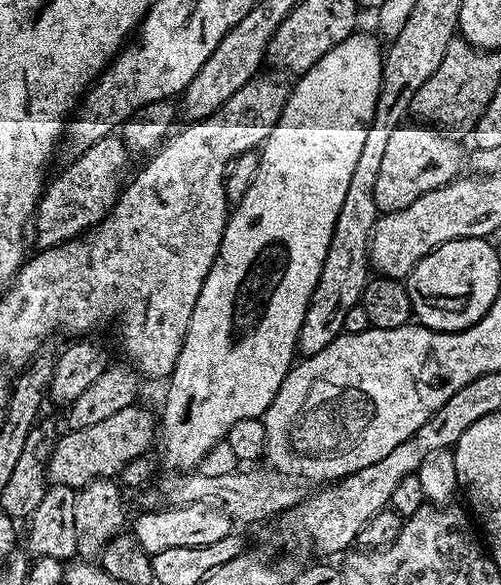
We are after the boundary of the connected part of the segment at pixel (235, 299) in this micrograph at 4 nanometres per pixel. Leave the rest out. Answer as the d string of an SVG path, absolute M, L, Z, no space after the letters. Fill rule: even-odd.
M357 31L351 33L347 39L342 43L338 43L338 47L331 49L326 55L322 55L322 59L314 67L310 67L310 71L299 74L298 80L300 81L295 86L291 86L288 102L286 107L282 111L282 115L278 119L278 123L270 131L270 135L264 141L262 148L259 150L260 162L258 163L258 171L254 175L254 179L250 183L250 187L242 195L240 202L231 210L228 225L224 228L224 238L220 244L220 250L218 255L214 259L214 263L210 267L210 275L206 275L206 283L202 283L202 291L198 295L198 303L194 303L194 315L190 315L190 327L186 331L186 339L182 343L182 351L178 357L178 363L174 367L172 376L167 378L166 385L168 390L164 393L164 410L159 410L158 413L158 449L160 445L160 457L164 460L164 465L168 469L176 469L174 471L192 471L200 465L203 458L211 451L214 446L220 441L225 440L230 431L230 427L234 427L234 423L238 423L238 419L250 419L251 417L263 418L264 413L270 407L270 403L274 399L274 395L280 389L282 379L288 373L288 370L292 368L294 364L294 358L297 356L298 350L296 348L296 340L300 334L300 328L302 327L302 319L306 315L308 310L308 304L310 299L314 295L314 287L318 287L318 279L322 275L322 263L326 263L326 251L330 247L330 239L332 238L332 232L334 231L334 223L338 219L338 211L342 211L342 199L346 199L346 190L350 187L350 178L354 176L354 163L356 162L356 156L362 152L362 143L366 143L366 137L364 136L367 125L372 122L372 116L374 115L374 107L376 106L376 100L378 99L378 91L380 90L380 80L382 79L382 73L384 71L384 58L382 56L382 45L375 41L368 33L363 31Z

